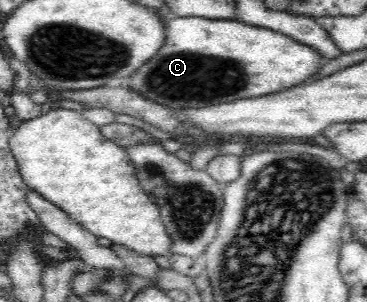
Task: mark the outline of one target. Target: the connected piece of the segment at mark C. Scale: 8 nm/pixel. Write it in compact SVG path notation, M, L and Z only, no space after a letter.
M178 16L164 25L164 39L165 45L157 51L157 55L131 75L131 83L128 87L131 87L134 93L139 93L141 97L175 111L233 103L235 99L259 98L281 92L312 80L312 76L320 68L321 55L316 49L297 43L281 32L247 25L239 19Z

